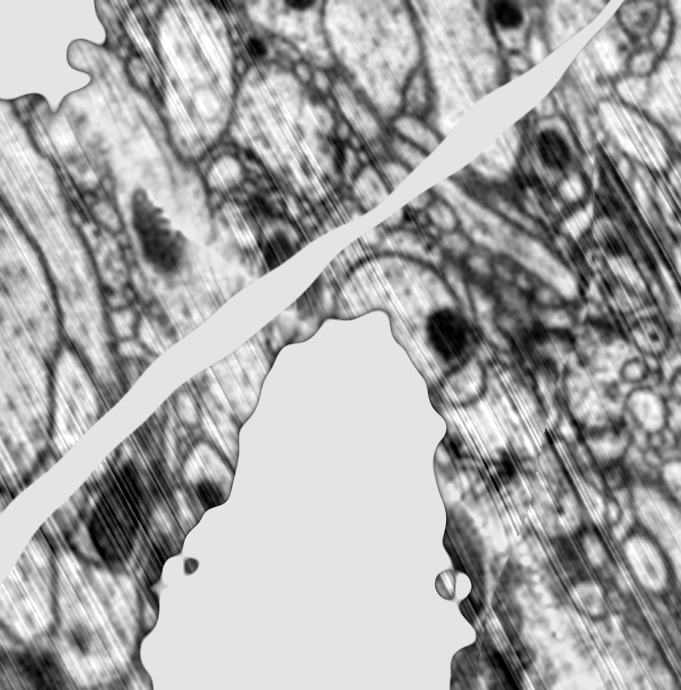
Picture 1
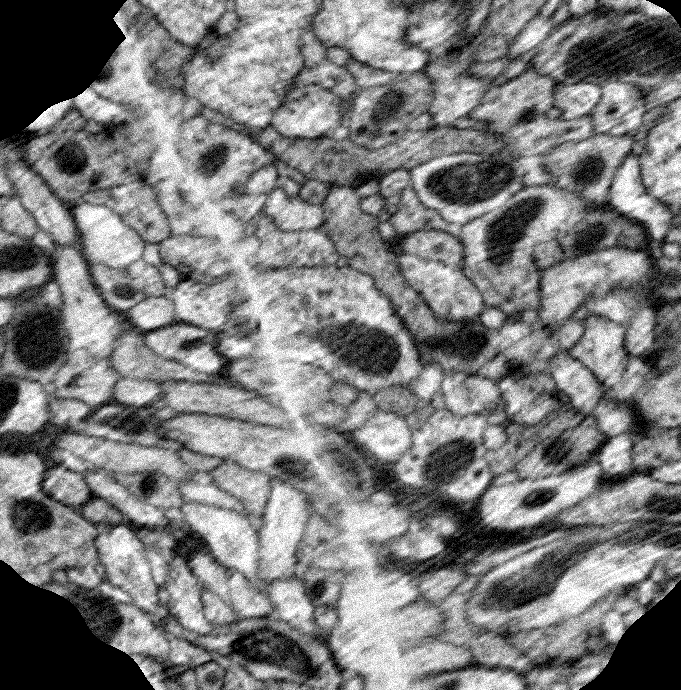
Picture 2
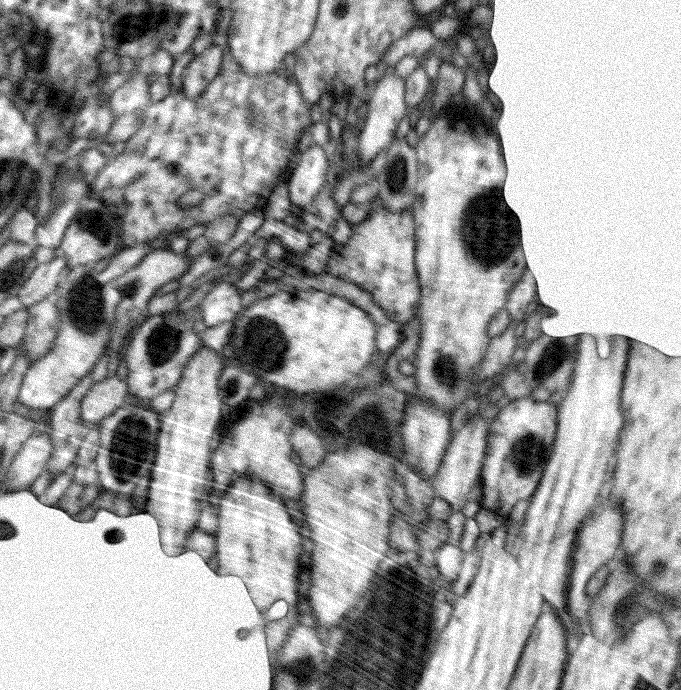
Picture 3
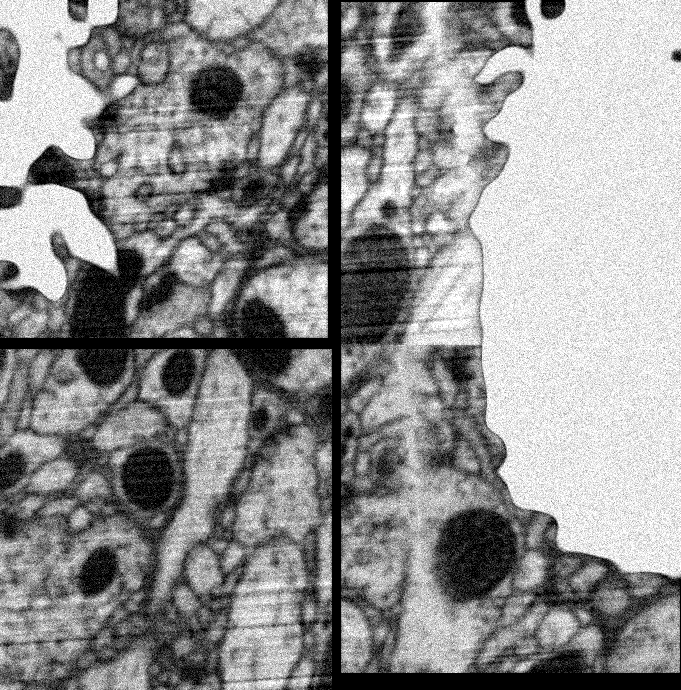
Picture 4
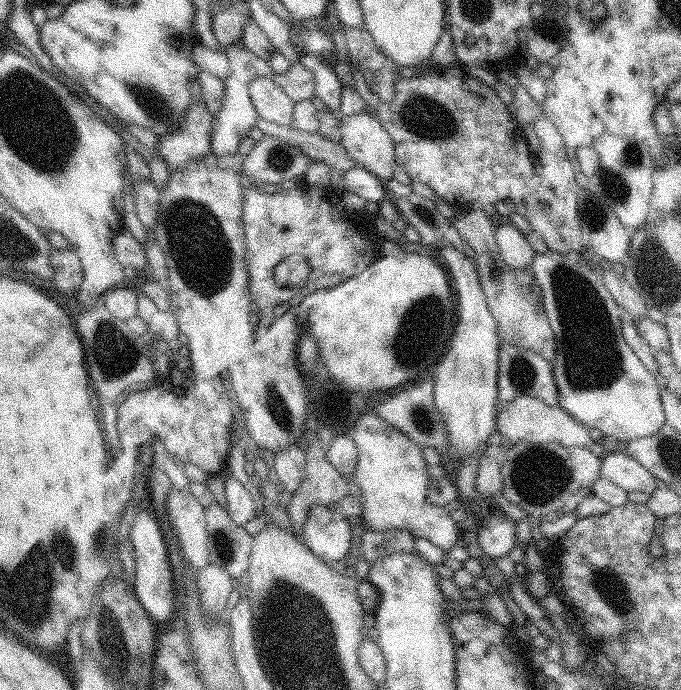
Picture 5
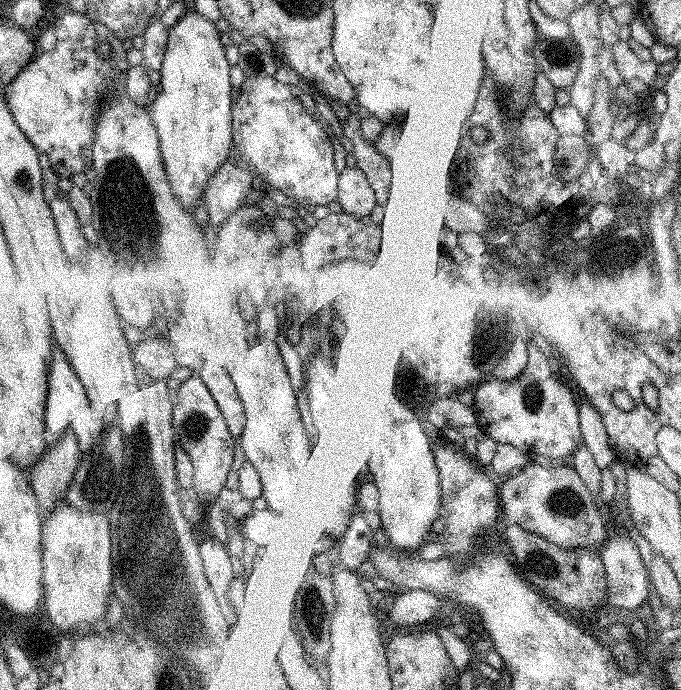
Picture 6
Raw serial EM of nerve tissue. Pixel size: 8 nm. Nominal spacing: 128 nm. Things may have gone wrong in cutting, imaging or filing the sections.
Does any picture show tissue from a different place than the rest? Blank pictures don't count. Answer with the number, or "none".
2

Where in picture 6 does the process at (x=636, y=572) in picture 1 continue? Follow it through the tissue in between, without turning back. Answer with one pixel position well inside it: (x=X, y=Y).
(x=670, y=592)

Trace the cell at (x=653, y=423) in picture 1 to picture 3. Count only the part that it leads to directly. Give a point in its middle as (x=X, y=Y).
(x=87, y=300)

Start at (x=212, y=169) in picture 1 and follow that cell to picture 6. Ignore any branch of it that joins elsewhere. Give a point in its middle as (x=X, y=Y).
(x=232, y=183)

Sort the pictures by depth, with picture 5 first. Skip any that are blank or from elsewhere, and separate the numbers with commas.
5, 4, 3, 6, 1

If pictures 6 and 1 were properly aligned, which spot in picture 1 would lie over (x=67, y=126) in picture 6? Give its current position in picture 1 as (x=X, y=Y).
(x=86, y=150)

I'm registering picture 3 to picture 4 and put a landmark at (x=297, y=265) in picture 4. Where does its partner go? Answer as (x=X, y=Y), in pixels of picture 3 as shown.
(x=319, y=302)

